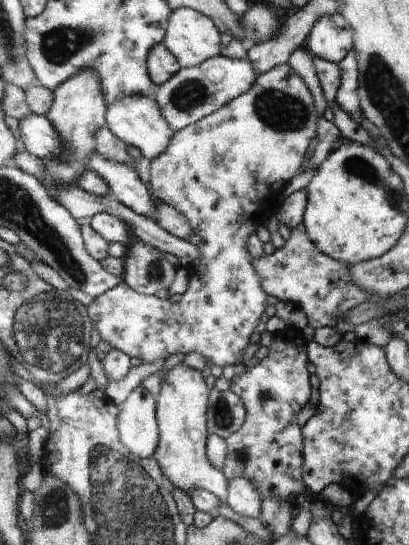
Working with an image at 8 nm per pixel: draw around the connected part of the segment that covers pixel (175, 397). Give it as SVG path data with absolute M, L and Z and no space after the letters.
M180 362L162 376L160 393L155 399L159 443L153 457L158 462L162 474L168 476L174 488L186 494L194 488L204 488L215 494L221 503L225 503L229 497L229 481L221 470L216 470L208 462L206 454L209 435L206 400L209 398L202 372Z

